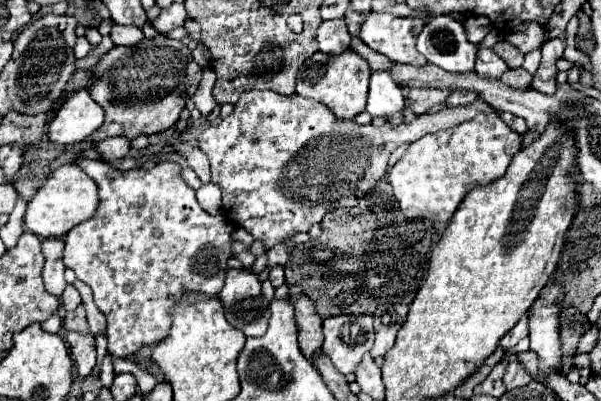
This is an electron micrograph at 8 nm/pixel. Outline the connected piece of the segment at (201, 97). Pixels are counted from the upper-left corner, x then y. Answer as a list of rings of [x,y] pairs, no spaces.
[[[206,67],[206,69],[202,69],[202,81],[200,81],[200,85],[198,85],[198,91],[196,91],[196,95],[192,97],[192,101],[194,101],[194,105],[196,105],[196,109],[200,109],[200,113],[206,117],[208,113],[212,113],[212,109],[216,107],[216,101],[212,99],[212,85],[214,85],[214,81],[216,81],[216,75],[214,75],[214,71],[210,69],[210,67]]]

